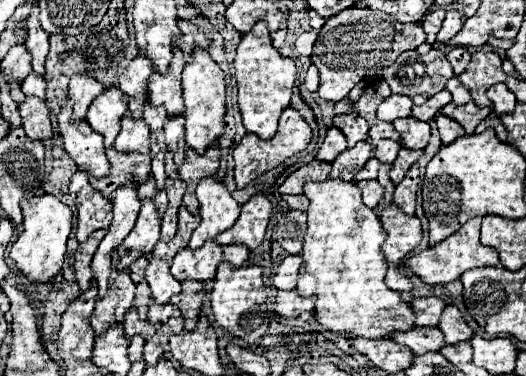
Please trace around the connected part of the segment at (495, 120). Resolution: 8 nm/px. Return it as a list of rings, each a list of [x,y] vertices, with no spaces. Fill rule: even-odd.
[[[490,112],[490,116],[488,116],[484,122],[480,122],[480,124],[478,124],[476,132],[484,132],[486,128],[494,128],[494,130],[496,130],[496,134],[498,134],[498,138],[500,138],[502,142],[506,140],[506,128],[504,128],[504,124],[502,124],[500,116],[496,116],[496,112]]]

